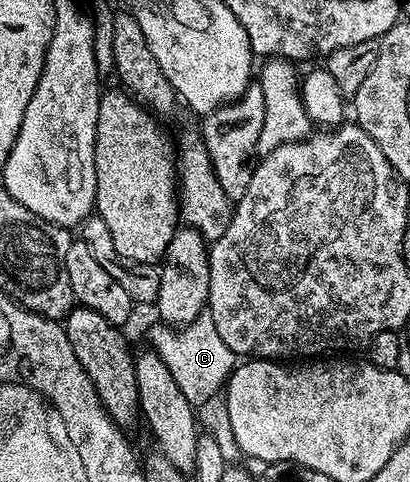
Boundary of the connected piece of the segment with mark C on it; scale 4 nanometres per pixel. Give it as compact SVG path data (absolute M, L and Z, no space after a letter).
M205 309L191 324L174 328L163 323L156 323L149 335L151 350L158 354L170 375L177 381L182 395L193 407L204 403L208 398L219 394L236 366L235 353L230 351L214 326L213 313Z

